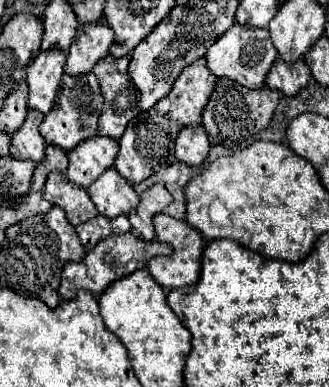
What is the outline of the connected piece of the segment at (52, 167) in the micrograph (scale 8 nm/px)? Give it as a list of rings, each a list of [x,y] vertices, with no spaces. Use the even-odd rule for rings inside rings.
[[[53,145],[47,147],[45,159],[43,159],[43,161],[37,165],[37,169],[35,169],[31,191],[41,191],[43,185],[45,185],[45,181],[47,181],[47,175],[49,175],[51,171],[61,171],[61,173],[65,173],[65,171],[67,171],[67,165],[69,165],[69,161],[67,161],[67,151],[55,149]]]

